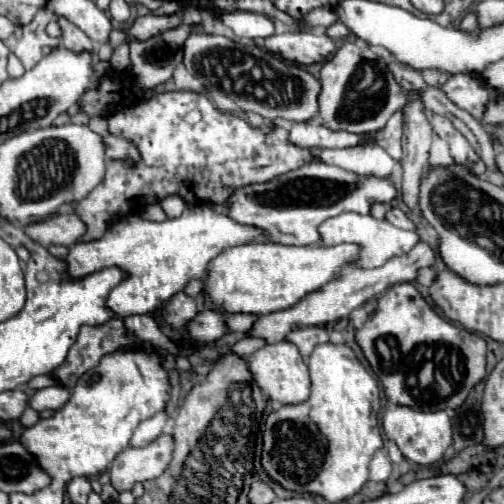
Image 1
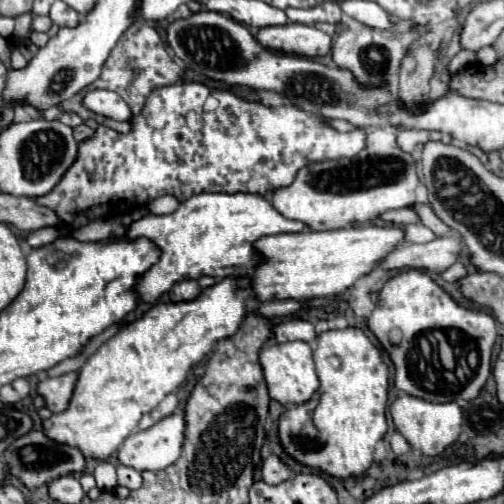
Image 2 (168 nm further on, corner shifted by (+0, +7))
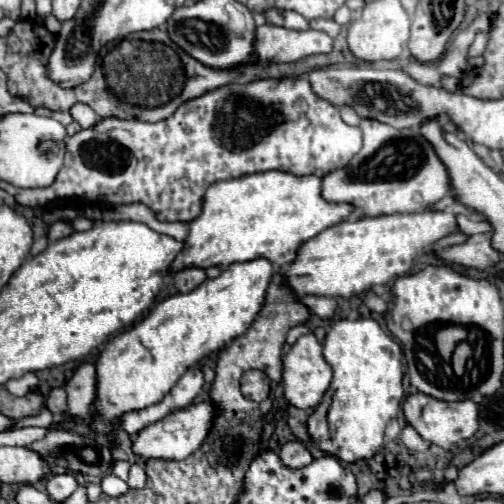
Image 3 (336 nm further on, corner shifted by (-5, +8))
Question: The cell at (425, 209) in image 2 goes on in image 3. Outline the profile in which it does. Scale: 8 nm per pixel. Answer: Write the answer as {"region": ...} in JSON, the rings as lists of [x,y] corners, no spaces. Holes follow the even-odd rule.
{"region":[[[458,214],[456,216],[456,224],[458,224],[458,232],[462,234],[480,234],[480,232],[488,232],[490,230],[490,224],[486,220],[482,220],[480,216],[476,214]]]}

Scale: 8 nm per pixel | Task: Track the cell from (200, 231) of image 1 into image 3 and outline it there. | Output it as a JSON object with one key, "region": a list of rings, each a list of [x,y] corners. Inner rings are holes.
{"region":[[[272,170],[216,182],[204,194],[200,216],[190,220],[188,238],[182,252],[170,264],[170,272],[186,268],[206,270],[210,266],[224,270],[230,264],[256,258],[266,258],[274,266],[288,266],[302,242],[346,220],[352,210],[350,204],[328,204],[320,196],[318,176],[296,178],[288,172]]]}

